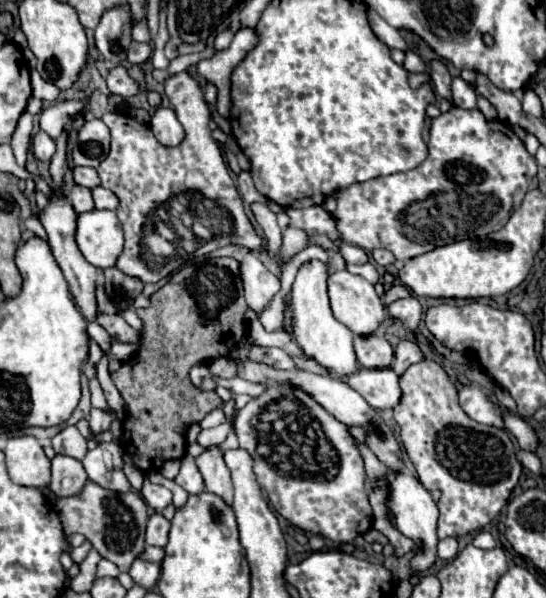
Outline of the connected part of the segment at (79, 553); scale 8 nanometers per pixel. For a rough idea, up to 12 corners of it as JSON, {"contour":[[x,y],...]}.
{"contour":[[88,540],[80,547],[69,547],[74,563],[81,564],[91,548]]}

